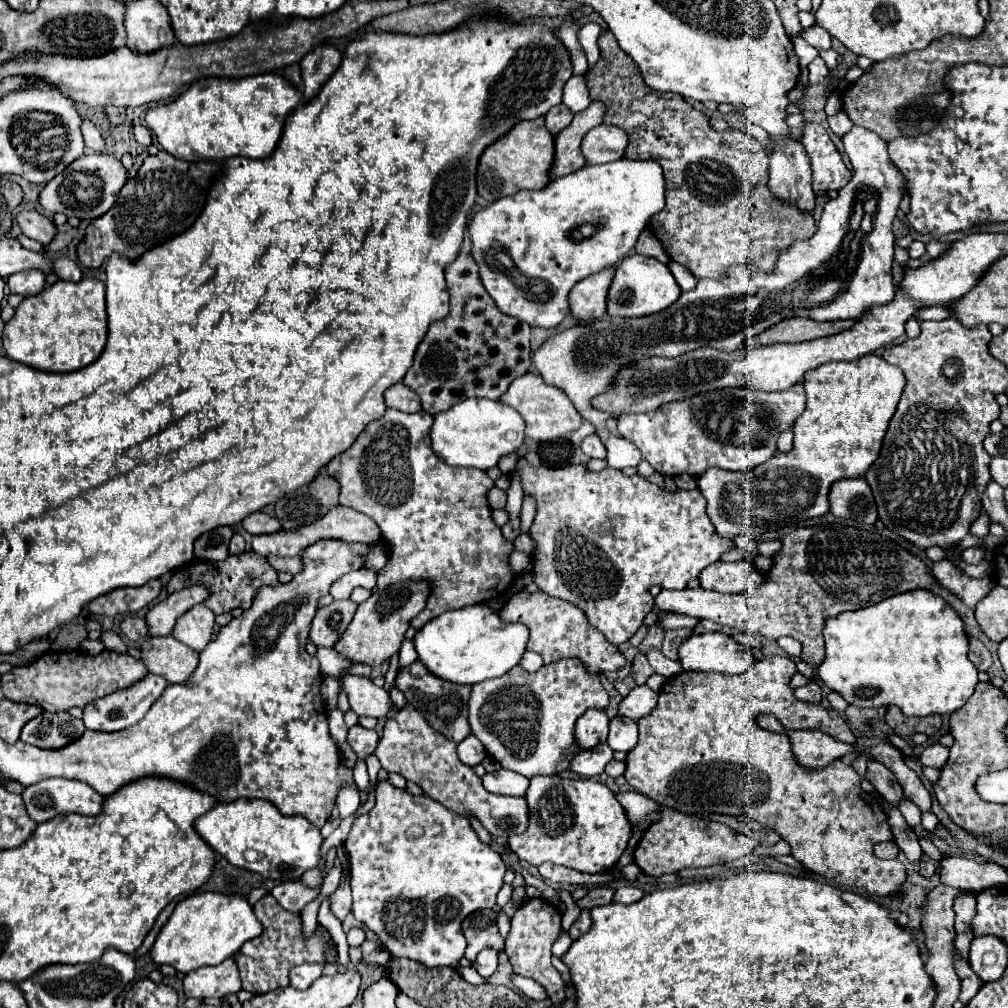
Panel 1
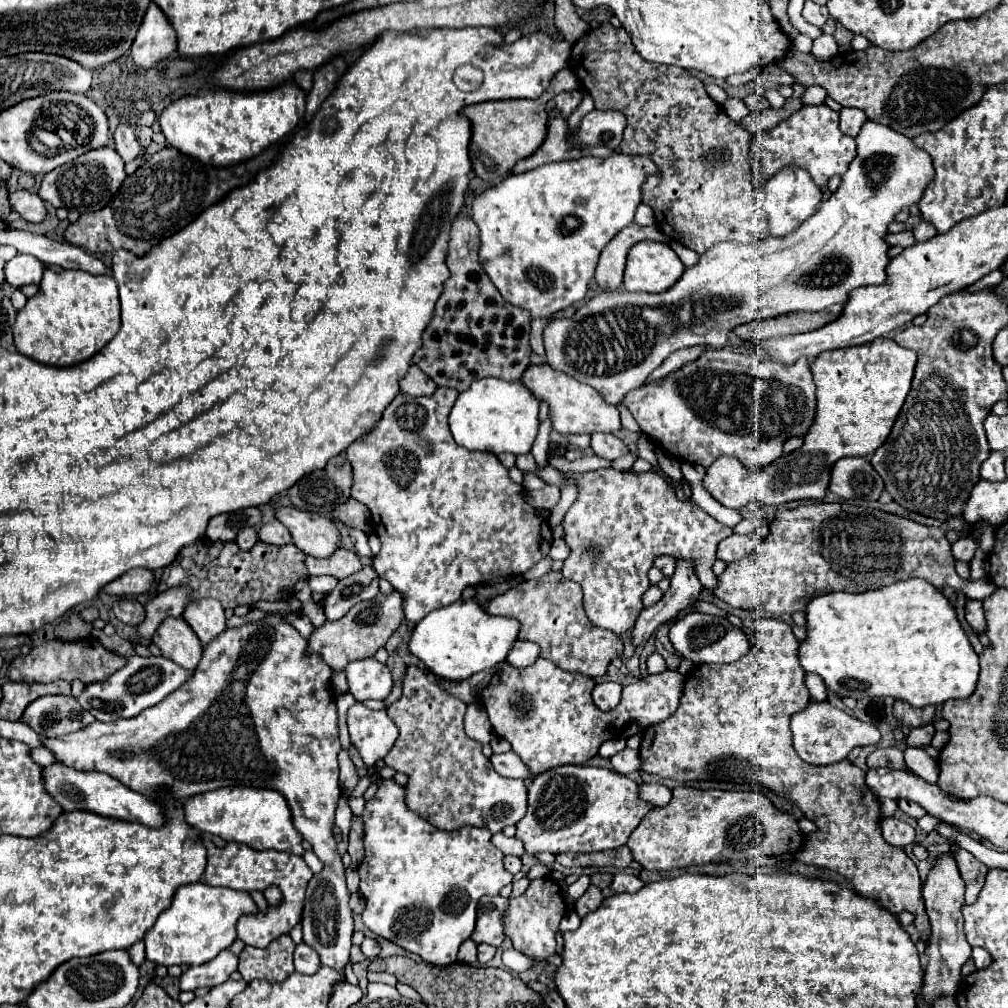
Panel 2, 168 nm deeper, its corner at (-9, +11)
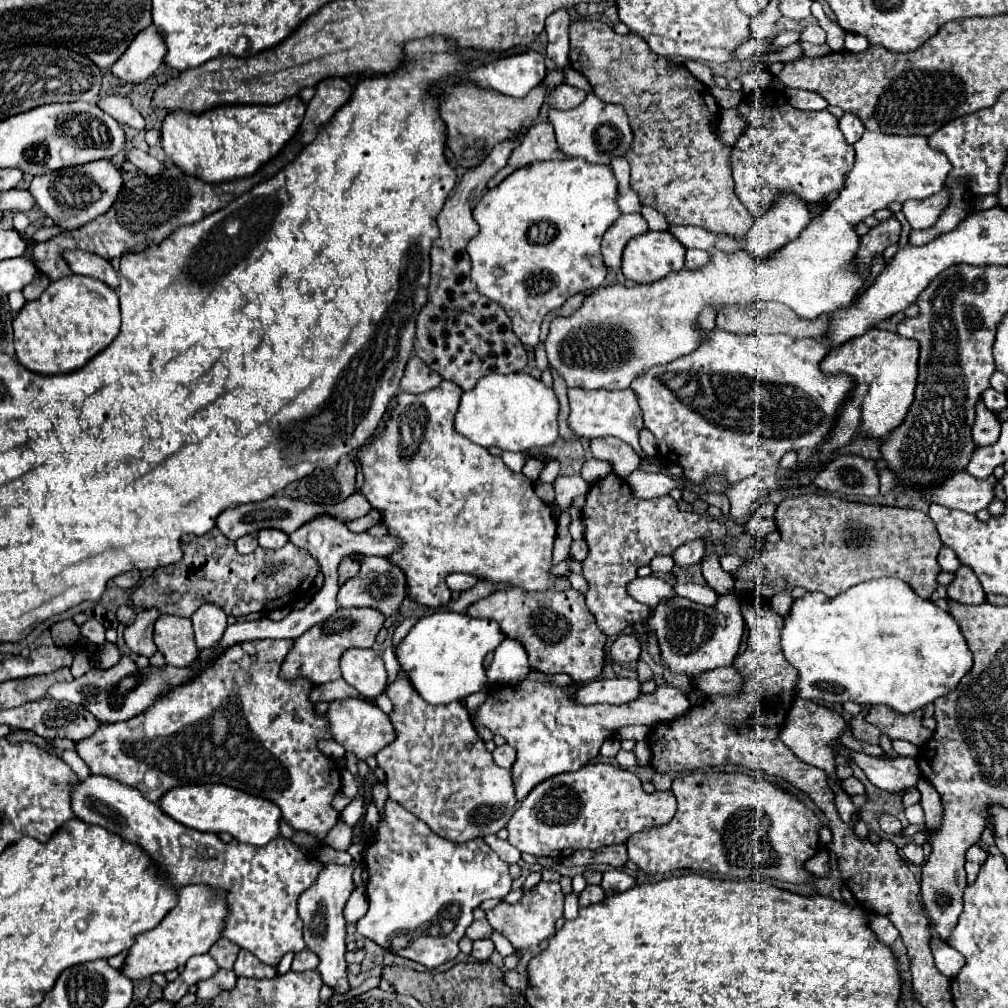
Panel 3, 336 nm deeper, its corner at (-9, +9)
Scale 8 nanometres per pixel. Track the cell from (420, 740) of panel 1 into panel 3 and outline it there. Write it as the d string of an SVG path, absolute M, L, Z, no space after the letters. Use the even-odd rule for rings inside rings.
M406 675L388 685L386 695L394 705L390 721L396 729L396 741L384 747L376 761L386 773L388 797L424 821L436 835L456 843L486 837L506 827L518 805L510 771L496 767L464 703L432 707L416 695Z

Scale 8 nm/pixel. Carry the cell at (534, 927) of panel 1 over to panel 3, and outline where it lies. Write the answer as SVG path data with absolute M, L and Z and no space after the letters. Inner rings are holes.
M540 881L536 887L532 887L528 893L524 893L524 897L518 903L500 901L494 909L488 911L488 921L518 951L522 951L522 949L538 947L542 941L546 941L554 935L554 931L556 931L554 925L562 917L562 909L564 909L564 895L560 891L560 885Z

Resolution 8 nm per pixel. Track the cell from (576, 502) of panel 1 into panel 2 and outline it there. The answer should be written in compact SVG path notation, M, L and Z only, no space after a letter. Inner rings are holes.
M608 467L588 471L584 475L568 473L568 477L576 481L580 495L564 517L564 541L570 547L570 557L564 561L562 575L570 581L580 583L584 591L584 611L592 625L608 629L616 635L634 627L644 607L642 593L650 587L648 569L652 567L658 555L672 555L674 559L692 559L702 587L714 589L718 585L718 577L712 573L712 565L716 563L716 547L722 539L732 535L732 527L726 527L712 519L694 501L680 501L674 489L670 489L658 473L616 471Z

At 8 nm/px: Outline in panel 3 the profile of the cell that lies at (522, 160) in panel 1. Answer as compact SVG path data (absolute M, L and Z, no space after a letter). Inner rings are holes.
M562 69L548 71L546 81L542 85L534 87L524 99L506 97L506 95L494 93L494 91L480 91L474 85L448 87L440 97L440 117L444 119L444 123L448 127L448 147L452 149L456 161L464 169L478 167L484 161L484 157L488 157L488 153L494 149L494 145L512 141L512 139L524 135L532 127L534 119L538 117L548 91L556 89L562 83L564 83Z

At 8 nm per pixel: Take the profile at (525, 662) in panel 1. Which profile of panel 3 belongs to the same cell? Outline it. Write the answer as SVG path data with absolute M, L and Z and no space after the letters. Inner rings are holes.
M504 639L500 647L494 651L494 661L486 671L490 683L518 683L524 681L530 673L528 655L520 641Z

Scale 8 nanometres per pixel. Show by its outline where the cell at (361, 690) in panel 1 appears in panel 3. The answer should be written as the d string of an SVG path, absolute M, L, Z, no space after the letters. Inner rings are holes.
M348 649L340 659L340 667L342 679L362 697L374 699L384 693L388 673L382 657L374 649Z

